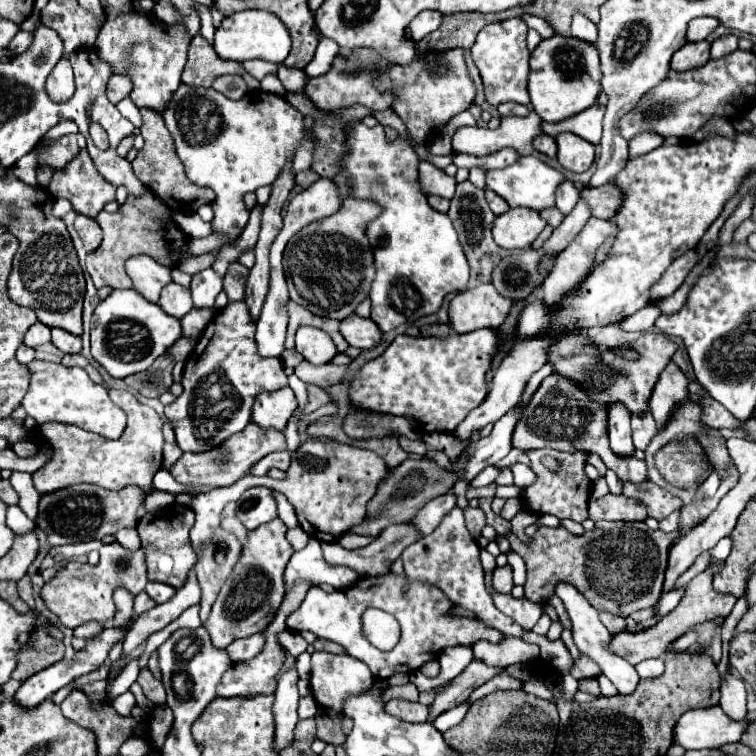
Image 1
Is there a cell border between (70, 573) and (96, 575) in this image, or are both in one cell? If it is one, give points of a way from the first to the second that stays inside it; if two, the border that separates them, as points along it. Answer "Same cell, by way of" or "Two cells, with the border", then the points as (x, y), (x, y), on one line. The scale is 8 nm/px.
Same cell, by way of (83, 573)

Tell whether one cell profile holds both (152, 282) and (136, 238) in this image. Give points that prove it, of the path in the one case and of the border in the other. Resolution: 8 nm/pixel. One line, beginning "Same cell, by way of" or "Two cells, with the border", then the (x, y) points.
Two cells, with the border (132, 287), (132, 281), (130, 281), (126, 269), (124, 269), (124, 263), (130, 257), (134, 257), (135, 254), (148, 254), (159, 264), (172, 269)

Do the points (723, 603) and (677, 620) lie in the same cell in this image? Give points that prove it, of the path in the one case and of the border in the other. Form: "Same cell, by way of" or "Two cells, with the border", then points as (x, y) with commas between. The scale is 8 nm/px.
Same cell, by way of (700, 609)

